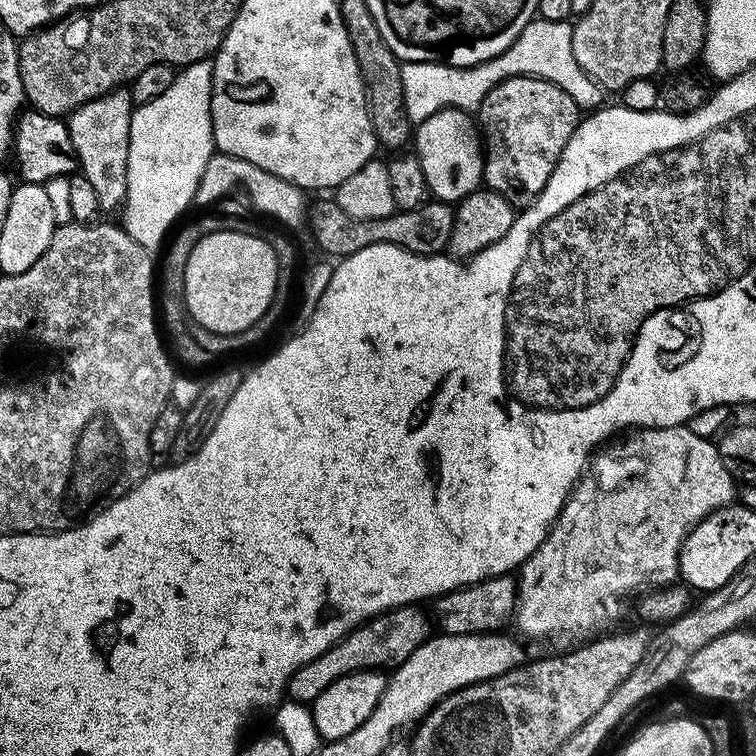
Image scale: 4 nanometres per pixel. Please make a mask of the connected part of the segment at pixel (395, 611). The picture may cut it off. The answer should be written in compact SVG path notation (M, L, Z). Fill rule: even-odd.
M420 606L392 608L388 612L373 616L366 624L359 624L333 648L299 668L288 679L287 695L297 704L311 705L320 691L340 676L365 670L388 670L410 658L410 654L414 654L414 650L418 650L418 646L422 646L430 638L430 616L422 609Z

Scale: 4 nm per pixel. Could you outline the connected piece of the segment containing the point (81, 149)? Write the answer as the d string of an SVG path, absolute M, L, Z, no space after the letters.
M121 86L97 100L86 102L81 108L75 108L66 120L79 171L94 186L100 211L104 214L116 207L117 211L128 199L128 147L133 111L132 93Z

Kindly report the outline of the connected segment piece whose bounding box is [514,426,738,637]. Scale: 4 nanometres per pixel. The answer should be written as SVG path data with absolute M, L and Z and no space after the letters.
M692 426L642 428L629 431L625 436L628 436L625 440L617 439L612 442L617 442L617 444L609 443L607 447L597 451L591 457L584 475L577 480L576 487L572 489L572 494L564 504L563 510L558 514L558 518L546 534L542 546L538 546L538 550L534 550L534 554L530 554L530 558L526 558L526 562L520 565L514 624L520 627L521 634L519 633L519 635L521 637L568 636L571 632L588 632L591 628L598 627L603 620L612 620L619 614L620 599L623 596L628 596L631 592L641 591L640 593L643 593L645 590L659 590L671 585L680 574L680 547L684 545L684 539L688 536L688 531L698 522L702 522L702 518L706 518L714 510L725 508L726 505L733 503L737 499L737 481L725 466L724 459L720 457L719 447L713 441L711 444L706 437L699 436L692 429Z

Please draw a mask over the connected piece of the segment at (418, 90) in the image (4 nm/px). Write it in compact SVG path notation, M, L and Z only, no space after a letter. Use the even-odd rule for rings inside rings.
M533 18L507 50L486 62L475 64L473 68L451 68L448 64L426 62L405 63L401 70L405 114L410 121L419 122L443 108L479 109L482 98L486 98L494 86L515 76L537 76L562 86L562 90L566 90L566 94L570 94L582 110L596 110L605 103L605 89L595 84L586 70L578 66L578 58L574 58L572 24L568 20L550 22Z

